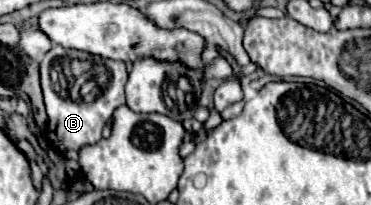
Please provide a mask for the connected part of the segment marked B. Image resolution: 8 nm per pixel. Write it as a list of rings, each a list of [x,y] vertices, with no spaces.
[[[50,52],[44,56],[44,60],[40,62],[40,82],[42,82],[42,92],[44,92],[44,104],[46,104],[46,112],[48,112],[48,140],[60,150],[78,150],[82,148],[82,144],[94,144],[102,138],[102,128],[106,126],[106,122],[110,120],[114,108],[122,106],[124,100],[124,84],[128,80],[128,72],[126,72],[126,64],[120,60],[102,60],[102,64],[108,70],[108,84],[100,86],[100,94],[96,96],[96,100],[92,102],[72,102],[72,100],[64,100],[60,98],[50,82]]]

